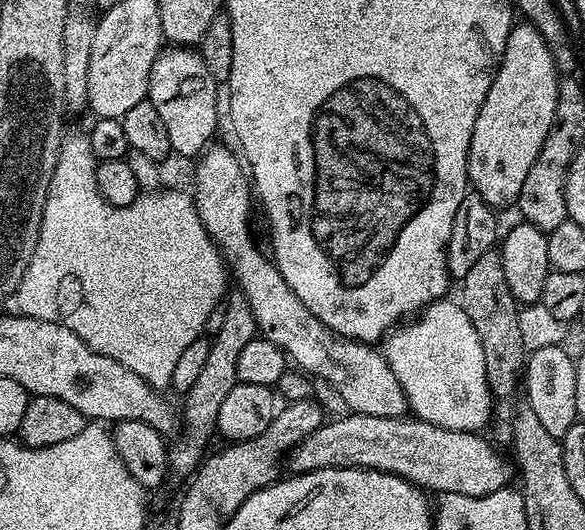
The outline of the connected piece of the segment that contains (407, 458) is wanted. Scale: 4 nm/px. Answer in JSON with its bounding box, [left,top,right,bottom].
[285,412,513,496]

